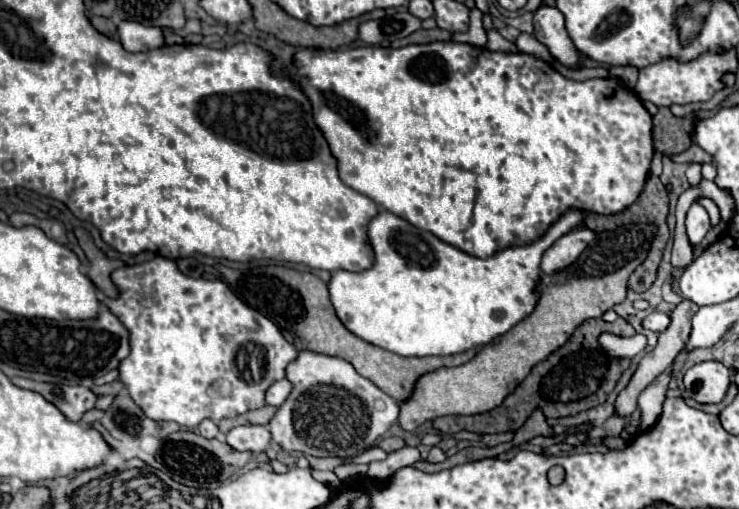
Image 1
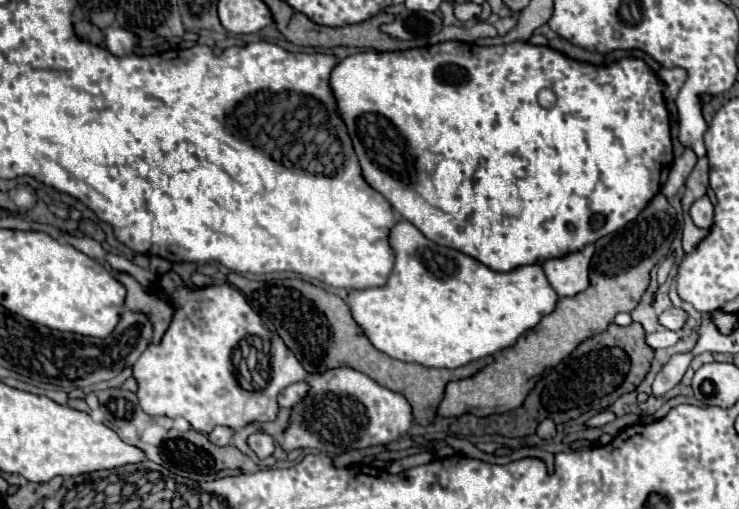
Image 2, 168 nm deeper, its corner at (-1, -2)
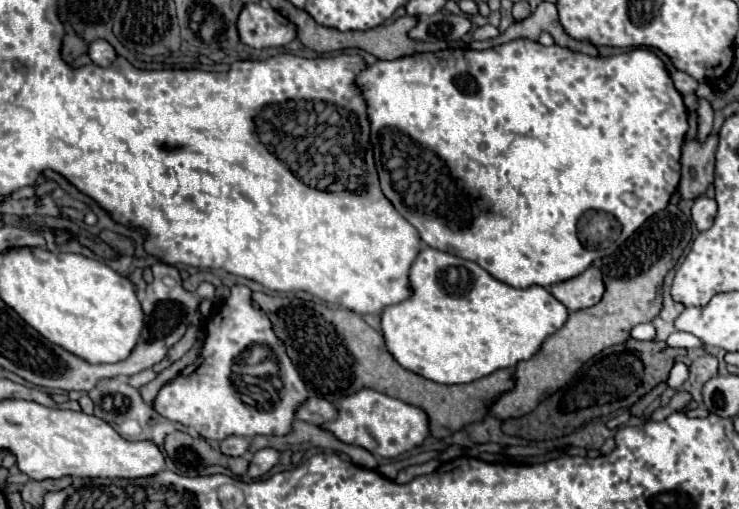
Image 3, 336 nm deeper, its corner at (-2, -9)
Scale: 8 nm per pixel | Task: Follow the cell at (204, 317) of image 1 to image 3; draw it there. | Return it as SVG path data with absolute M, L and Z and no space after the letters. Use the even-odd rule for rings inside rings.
M237 286L237 292L221 304L219 320L221 322L205 324L207 338L199 356L201 364L187 366L173 382L163 386L153 402L155 410L169 420L195 428L205 440L221 442L227 436L253 438L259 434L289 434L295 410L309 394L283 342L275 336L267 314L253 306L247 286ZM253 346L263 346L271 352L271 362L259 364L261 368L267 366L265 372L251 372L247 360L237 362L239 356Z

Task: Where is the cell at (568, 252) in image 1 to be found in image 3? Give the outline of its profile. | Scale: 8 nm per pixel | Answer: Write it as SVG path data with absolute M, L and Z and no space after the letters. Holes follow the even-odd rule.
M591 266L583 274L571 278L571 280L553 284L549 288L549 292L569 312L577 312L577 310L595 306L603 298L603 294L605 294L605 284L603 284L603 278L601 278L599 268Z

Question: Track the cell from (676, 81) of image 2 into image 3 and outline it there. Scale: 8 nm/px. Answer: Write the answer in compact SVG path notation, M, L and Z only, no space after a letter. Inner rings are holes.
M675 72L675 74L673 74L673 82L675 82L675 88L677 88L683 96L687 96L689 92L695 92L695 90L697 90L695 78L691 78L687 72Z

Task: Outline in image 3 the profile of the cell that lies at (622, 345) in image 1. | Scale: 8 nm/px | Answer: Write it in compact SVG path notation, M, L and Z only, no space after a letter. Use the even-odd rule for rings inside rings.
M673 332L667 340L671 348L705 348L703 342L689 332Z

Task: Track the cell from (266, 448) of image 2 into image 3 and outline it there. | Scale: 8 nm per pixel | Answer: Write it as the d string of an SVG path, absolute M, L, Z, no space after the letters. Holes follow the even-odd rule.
M271 448L259 450L259 452L255 452L253 458L251 458L247 476L251 476L251 478L261 478L261 476L267 474L277 462L279 462L279 452L277 452L277 450L271 450Z

